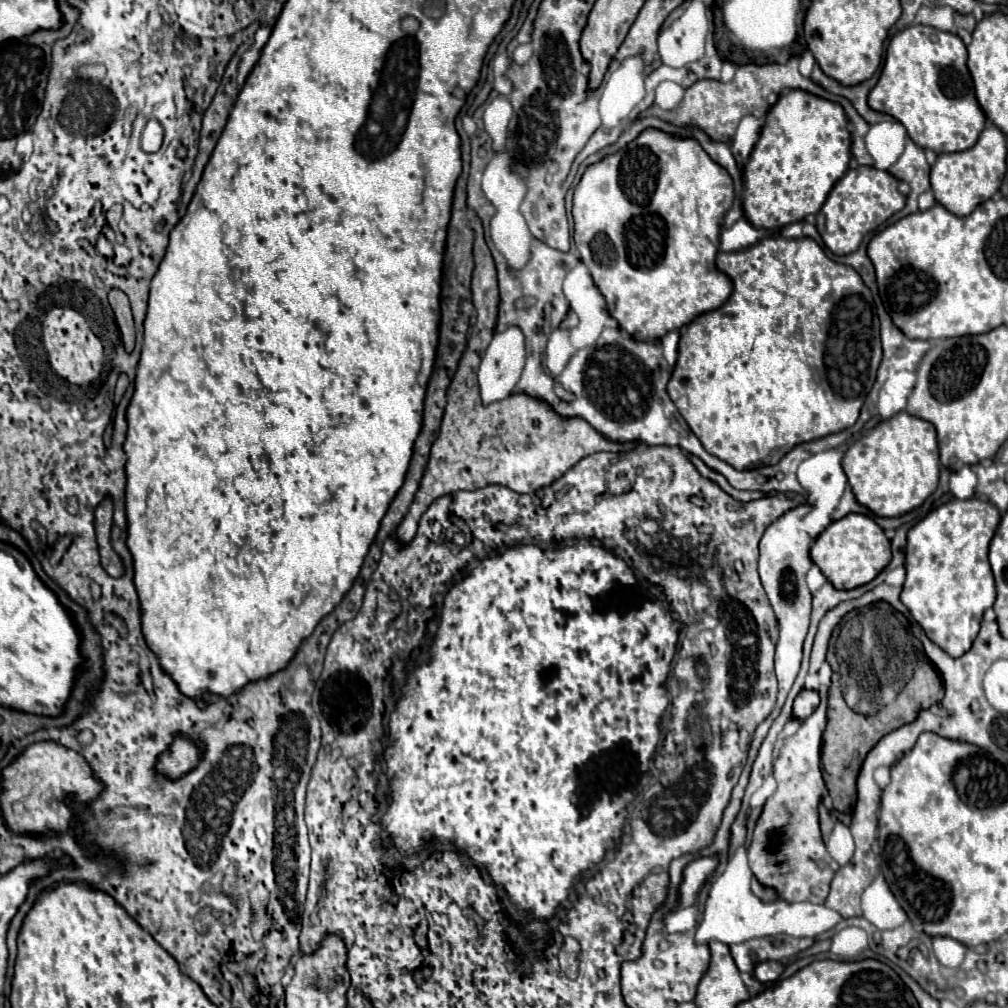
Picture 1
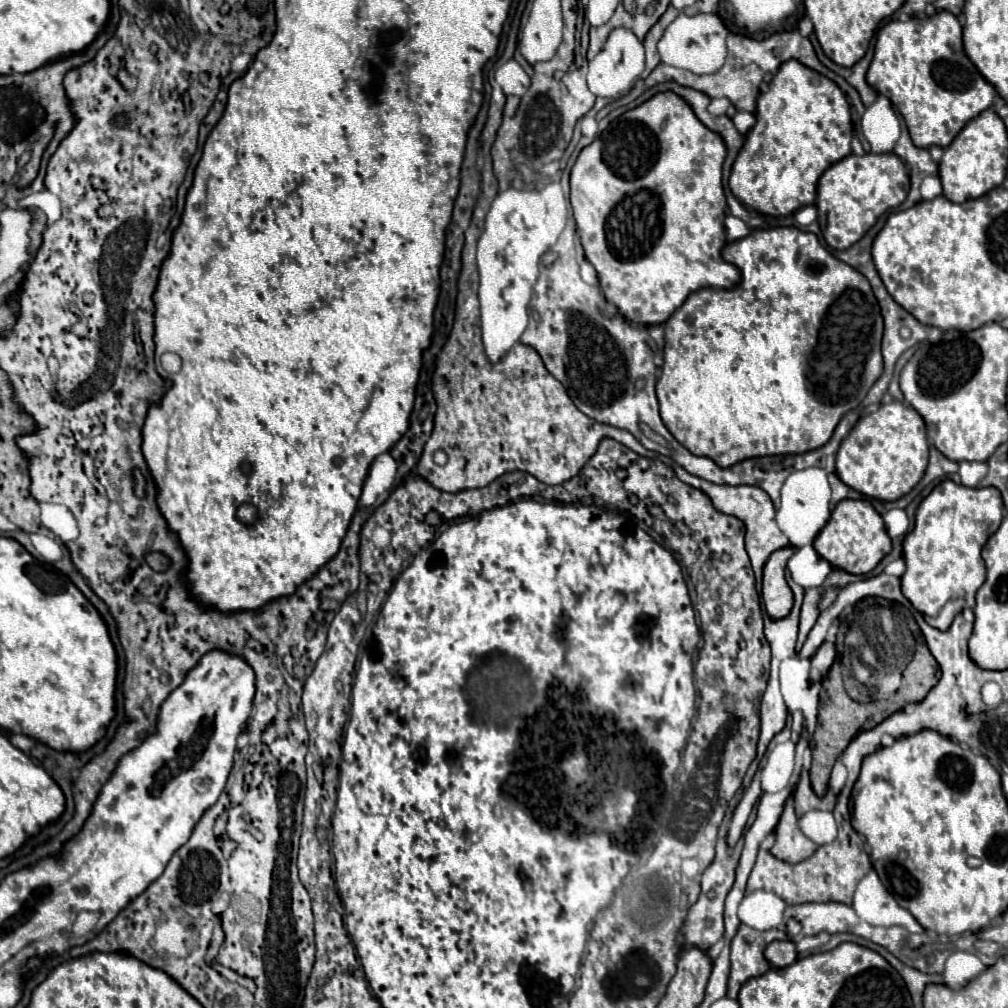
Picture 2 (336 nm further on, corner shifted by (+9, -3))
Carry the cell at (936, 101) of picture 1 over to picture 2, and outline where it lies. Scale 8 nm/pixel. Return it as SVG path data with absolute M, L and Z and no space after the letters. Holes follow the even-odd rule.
M939 10L927 18L909 18L905 22L893 20L883 26L877 34L875 56L867 72L867 82L879 94L885 94L901 112L907 122L913 144L919 148L949 146L969 120L973 120L977 114L981 114L993 104L997 94L995 86L987 82L987 78L973 66L973 62L965 54L961 40L961 22L947 10Z

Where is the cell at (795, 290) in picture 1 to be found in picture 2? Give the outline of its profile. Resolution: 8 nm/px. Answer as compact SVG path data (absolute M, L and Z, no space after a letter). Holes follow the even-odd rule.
M779 226L769 230L757 228L749 236L729 242L723 248L723 258L741 270L743 280L731 290L701 288L693 292L685 300L685 304L665 322L665 364L663 364L661 378L657 380L657 400L661 408L661 418L667 430L691 454L707 456L713 462L717 462L721 468L729 468L745 458L775 456L775 454L803 454L823 446L831 438L843 414L861 404L861 400L865 398L873 382L883 372L883 356L881 356L883 316L867 278L855 268L851 268L849 264L835 258L831 252L827 252L813 232L805 232L795 226Z

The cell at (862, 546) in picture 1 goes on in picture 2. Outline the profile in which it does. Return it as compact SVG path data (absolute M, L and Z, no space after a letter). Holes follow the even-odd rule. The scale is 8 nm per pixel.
M841 500L831 512L829 522L815 538L815 550L829 560L833 566L849 572L849 574L867 574L871 572L889 552L891 538L885 530L881 514L873 508L869 500Z

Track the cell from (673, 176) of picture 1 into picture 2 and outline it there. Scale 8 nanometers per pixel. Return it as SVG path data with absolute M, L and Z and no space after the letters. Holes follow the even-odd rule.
M671 90L659 92L659 94L651 96L647 102L643 102L641 106L627 110L623 116L619 116L615 122L611 122L609 128L603 130L597 140L593 140L589 146L585 146L581 150L577 162L573 164L573 170L571 170L571 206L573 206L575 220L577 220L579 240L585 250L585 258L597 270L605 298L617 306L617 310L625 316L625 320L629 320L633 324L641 324L641 326L665 324L667 318L685 302L685 298L691 292L699 290L699 288L733 288L741 280L739 268L725 262L721 256L721 248L727 242L725 224L723 224L727 202L725 202L725 192L723 192L723 184L721 184L721 166L723 166L725 156L727 156L727 146L725 146L723 138L717 132L709 130L693 114L691 106Z

